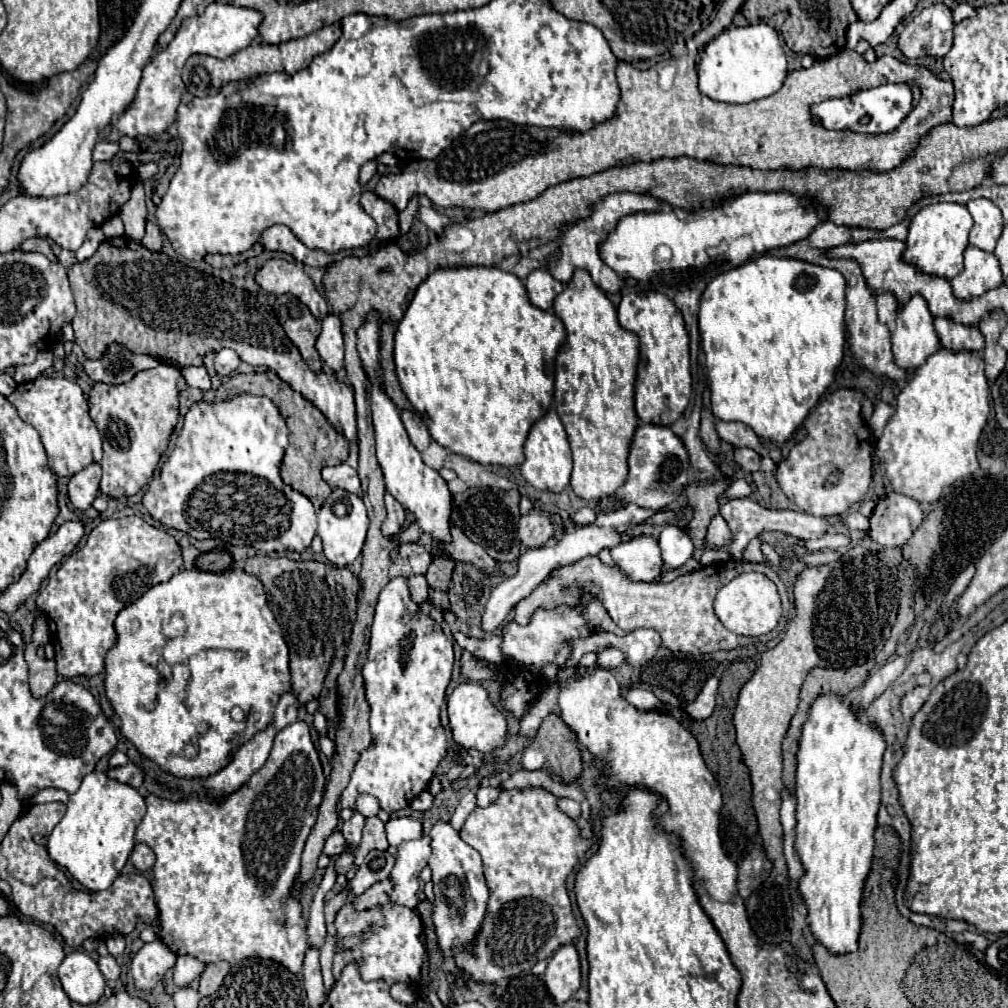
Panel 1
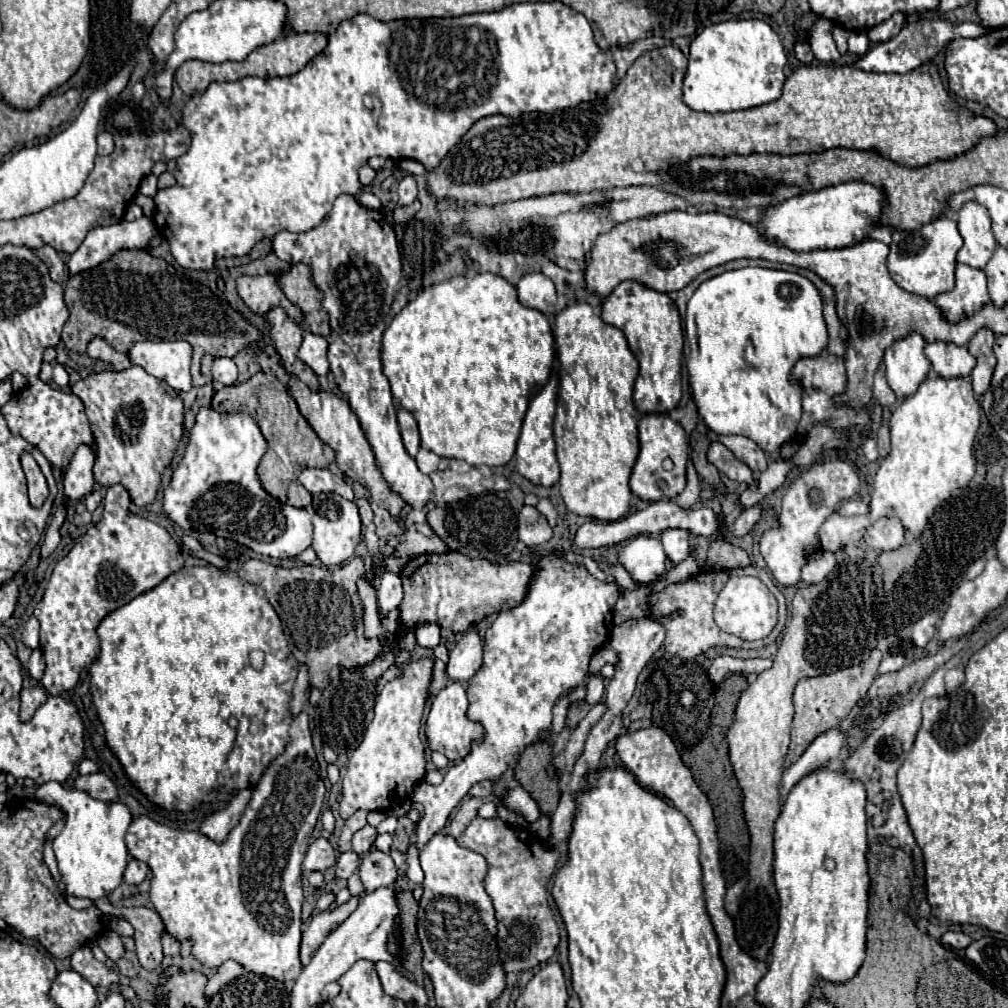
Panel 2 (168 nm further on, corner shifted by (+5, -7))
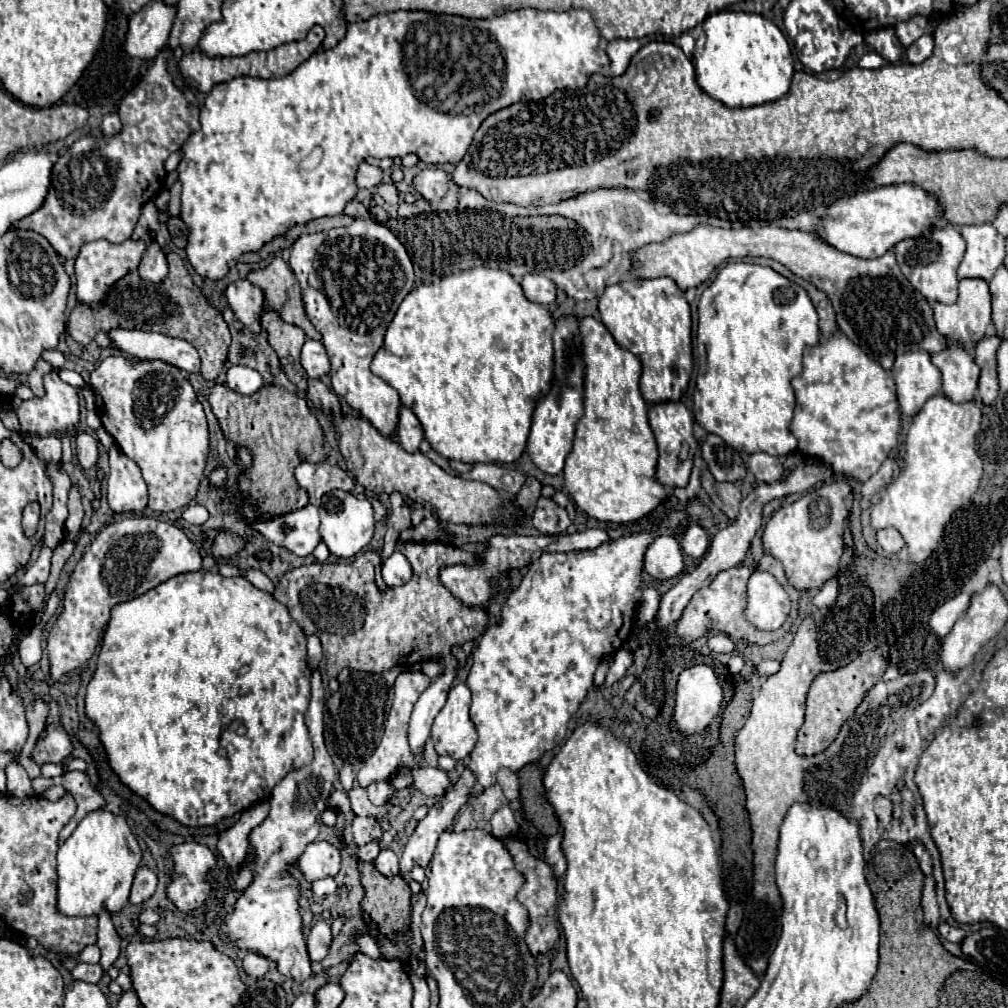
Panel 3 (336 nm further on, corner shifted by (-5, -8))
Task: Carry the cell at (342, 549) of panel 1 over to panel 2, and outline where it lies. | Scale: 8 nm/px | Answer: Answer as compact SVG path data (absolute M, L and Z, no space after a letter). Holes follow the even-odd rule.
M321 493L321 495L313 497L311 507L313 507L313 545L311 547L315 549L321 563L327 565L327 567L337 567L343 561L351 559L355 555L355 547L361 541L361 519L359 519L359 509L357 509L355 501L347 501L341 495L335 495L335 493Z

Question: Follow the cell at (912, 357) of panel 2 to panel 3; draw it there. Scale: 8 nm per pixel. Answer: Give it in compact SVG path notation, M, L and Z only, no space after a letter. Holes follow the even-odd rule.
M925 350L905 352L897 356L891 374L897 386L901 412L909 416L913 416L915 410L919 410L919 406L931 398L931 394L937 394L941 390L941 372Z

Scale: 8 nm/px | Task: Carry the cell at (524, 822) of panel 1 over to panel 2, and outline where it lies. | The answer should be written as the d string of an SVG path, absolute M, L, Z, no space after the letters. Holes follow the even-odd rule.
M477 817L457 839L461 847L481 853L489 861L485 889L493 899L499 923L501 961L507 973L529 971L541 961L547 961L559 945L559 929L547 903L547 885L555 873L557 851L531 839L527 831L505 825L499 817ZM547 847L547 849L545 849Z

